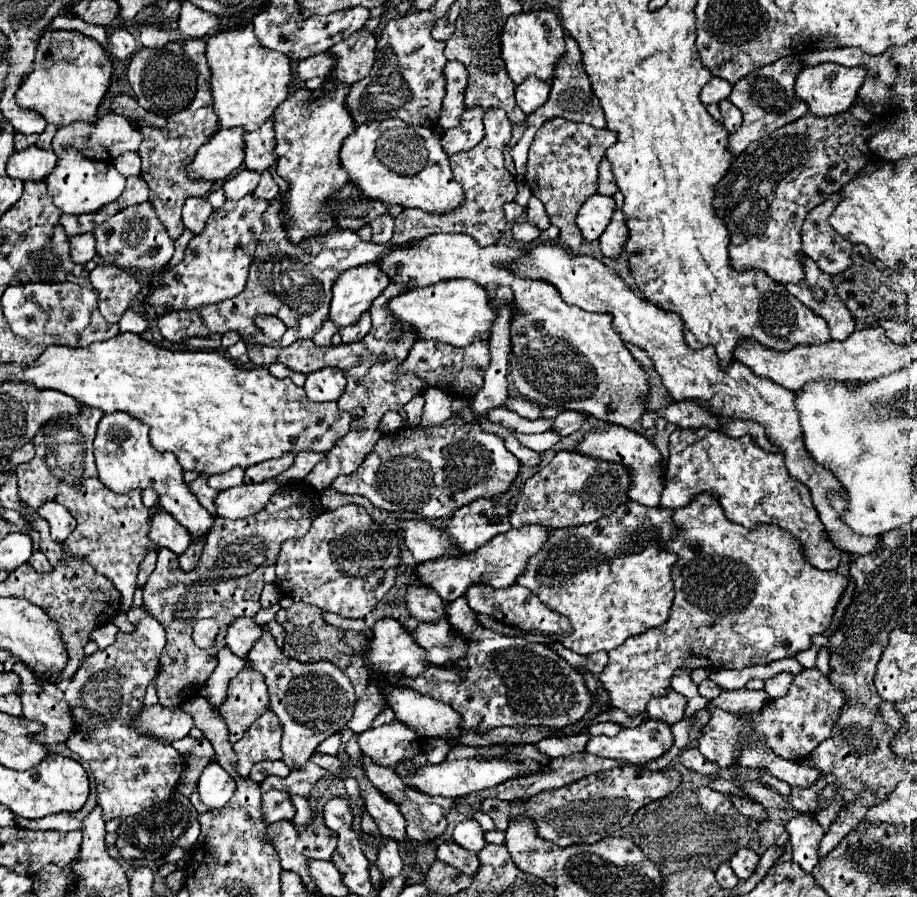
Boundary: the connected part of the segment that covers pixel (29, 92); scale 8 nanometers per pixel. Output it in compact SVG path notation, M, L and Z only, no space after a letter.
M47 30L45 34L57 34L55 40L55 60L51 62L35 62L33 72L29 72L21 86L15 92L15 100L21 108L39 112L49 124L63 128L75 120L93 122L97 106L101 104L109 80L111 80L111 60L107 60L99 42L81 32L63 32L63 30Z

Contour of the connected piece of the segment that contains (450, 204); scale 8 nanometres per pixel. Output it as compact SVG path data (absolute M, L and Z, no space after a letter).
M383 120L383 122L367 122L355 128L355 132L343 140L339 160L341 168L349 174L349 182L355 182L355 188L367 198L379 200L383 204L401 204L405 208L421 208L425 212L443 214L457 208L463 200L461 184L453 178L449 168L449 156L441 148L441 134L437 130L429 130L423 126L407 126L403 120Z

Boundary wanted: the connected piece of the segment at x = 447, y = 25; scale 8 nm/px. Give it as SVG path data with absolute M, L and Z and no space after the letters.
M454 4L451 6L450 13L435 23L433 32L431 32L435 40L443 40L443 42L445 42L447 38L451 38L451 34L453 34L455 30L455 21L460 11L459 5Z

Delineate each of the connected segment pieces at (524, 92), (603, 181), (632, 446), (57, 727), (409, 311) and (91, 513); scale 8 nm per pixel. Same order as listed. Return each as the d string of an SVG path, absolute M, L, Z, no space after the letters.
M535 76L527 78L521 86L515 88L517 106L525 114L535 112L539 106L543 106L547 102L547 98L549 98L549 86L545 82L541 82L539 78L535 78Z
M603 158L599 164L599 192L605 196L613 196L617 192L615 178L611 172L611 162L607 158Z
M605 426L601 430L595 432L587 432L585 440L575 448L581 454L593 456L593 458L601 458L601 460L609 460L609 462L621 462L625 466L631 468L631 488L629 488L629 498L645 504L645 506L659 506L659 492L663 490L663 478L659 476L659 460L661 454L659 450L651 444L649 438L627 430L623 426Z
M15 662L13 672L19 674L21 686L23 686L23 694L19 694L19 698L23 702L23 718L37 720L43 724L43 732L35 734L37 742L39 744L65 742L67 736L73 732L73 720L69 714L69 706L63 700L63 690L53 682L39 682L39 678L35 678L35 674L31 674L31 670L27 670L27 666L23 666L23 662Z
M441 280L425 288L411 288L387 302L395 320L409 324L421 340L445 342L451 346L467 346L475 340L487 340L489 328L495 320L495 310L489 304L487 292L471 280Z
M83 406L83 414L79 418L47 422L41 434L33 438L33 444L37 448L35 458L29 464L19 464L15 472L19 478L19 496L27 506L39 508L39 504L55 500L71 512L71 516L77 520L77 528L73 530L73 536L65 540L65 550L109 578L121 594L121 610L127 612L133 604L139 564L149 550L157 550L157 546L147 536L147 518L151 518L151 510L143 506L139 490L131 490L129 494L115 494L107 486L103 486L99 478L83 478L83 470L59 470L57 466L51 468L47 460L51 458L51 454L55 454L55 446L59 444L57 436L69 436L71 444L83 442L83 438L95 438L97 422L101 420L101 416L103 412Z

